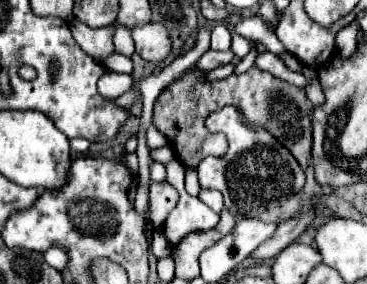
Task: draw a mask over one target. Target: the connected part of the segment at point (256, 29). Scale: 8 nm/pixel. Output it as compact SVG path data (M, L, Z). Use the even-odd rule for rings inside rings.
M257 16L251 19L239 21L234 26L235 32L248 40L257 40L261 42L269 52L273 54L285 54L287 50L283 48L283 44L277 40L275 32Z

